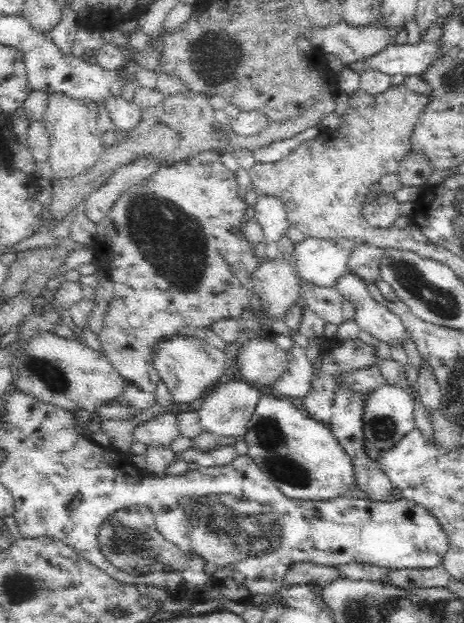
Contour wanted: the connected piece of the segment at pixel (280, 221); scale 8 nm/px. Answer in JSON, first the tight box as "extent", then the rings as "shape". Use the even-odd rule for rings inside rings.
{"extent":[250,199,291,260],"shape":[[[258,199],[251,209],[250,216],[262,226],[263,241],[266,244],[266,260],[272,260],[279,254],[278,243],[287,234],[291,226],[286,219],[286,210],[278,199]]]}

